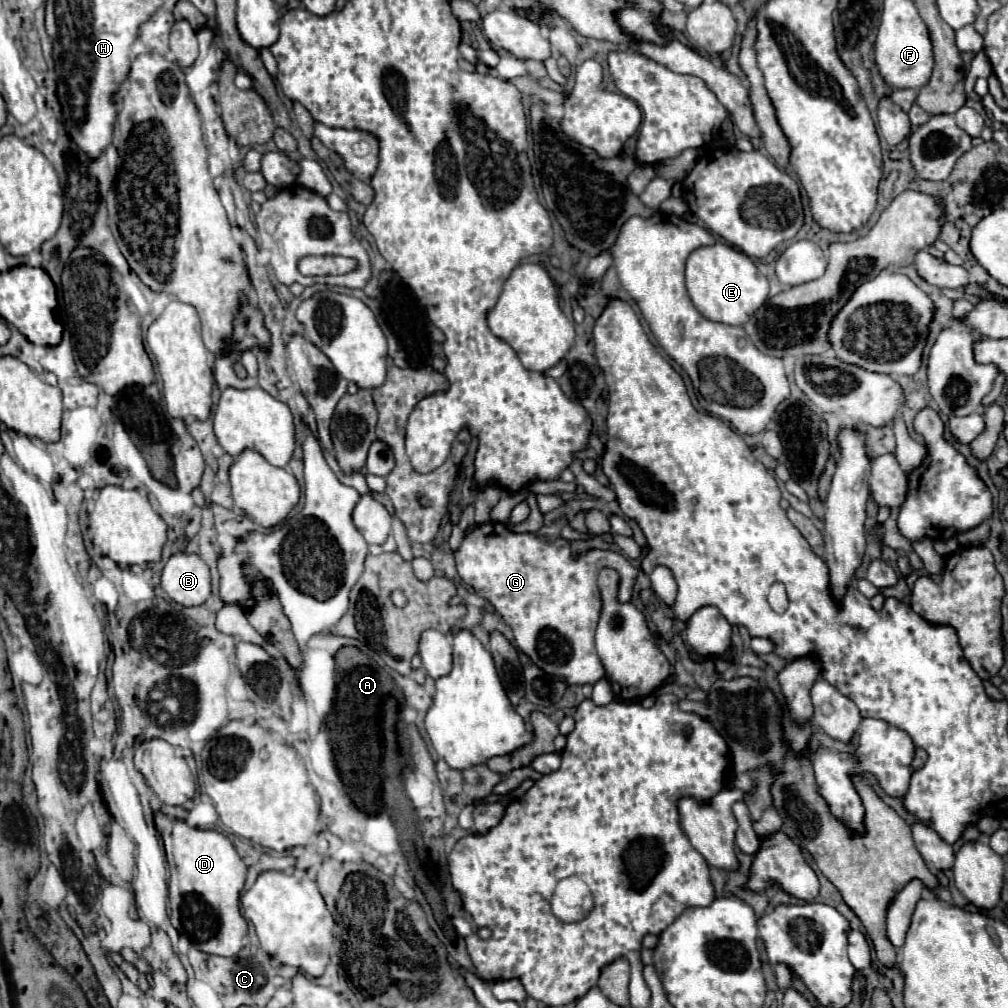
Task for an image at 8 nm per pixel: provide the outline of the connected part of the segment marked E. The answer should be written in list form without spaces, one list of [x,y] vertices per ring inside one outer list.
[[[715,243],[695,249],[687,257],[685,283],[693,305],[699,313],[711,321],[721,321],[727,325],[743,325],[759,305],[767,299],[769,281],[757,269],[757,265],[739,249],[727,243]]]

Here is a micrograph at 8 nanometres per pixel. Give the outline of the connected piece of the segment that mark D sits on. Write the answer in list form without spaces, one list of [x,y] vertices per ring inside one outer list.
[[[175,821],[171,829],[171,845],[173,845],[173,859],[175,859],[175,877],[171,879],[171,925],[179,931],[179,935],[185,935],[193,947],[197,947],[203,953],[221,955],[221,957],[233,957],[243,947],[243,937],[247,935],[247,921],[243,919],[239,911],[239,895],[245,885],[247,877],[247,865],[235,851],[233,843],[217,831],[201,831],[189,827],[185,821]]]

